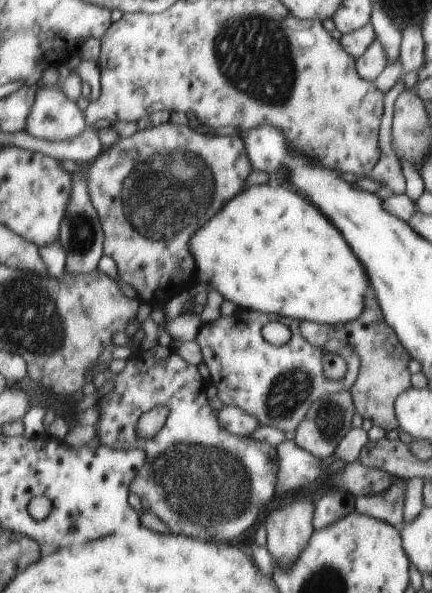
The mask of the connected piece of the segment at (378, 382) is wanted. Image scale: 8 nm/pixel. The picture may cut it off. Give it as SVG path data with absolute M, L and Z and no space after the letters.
M371 293L366 298L366 310L355 322L338 326L326 326L309 321L301 321L300 327L303 339L309 341L314 347L325 347L331 340L338 340L350 344L361 357L361 367L356 383L351 387L354 396L355 412L363 420L369 419L376 427L390 432L398 428L393 413L394 402L397 397L412 387L410 373L407 366L411 360L410 355L399 342L394 329L386 323L381 305L376 296Z

